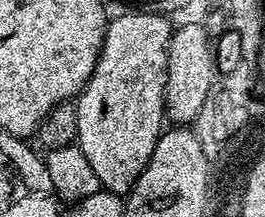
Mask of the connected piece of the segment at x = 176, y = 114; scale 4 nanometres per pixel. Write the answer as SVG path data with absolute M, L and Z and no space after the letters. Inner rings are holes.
M186 22L170 35L168 68L166 69L166 112L174 124L193 124L200 114L200 108L207 100L209 89L216 81L215 47L203 23Z

